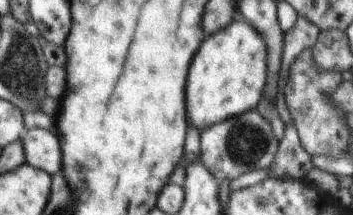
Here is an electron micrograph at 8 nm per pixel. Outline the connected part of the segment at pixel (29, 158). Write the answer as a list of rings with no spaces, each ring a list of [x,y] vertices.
[[[33,128],[25,130],[22,136],[25,162],[35,169],[47,171],[49,175],[61,171],[61,147],[57,133],[47,129]]]

